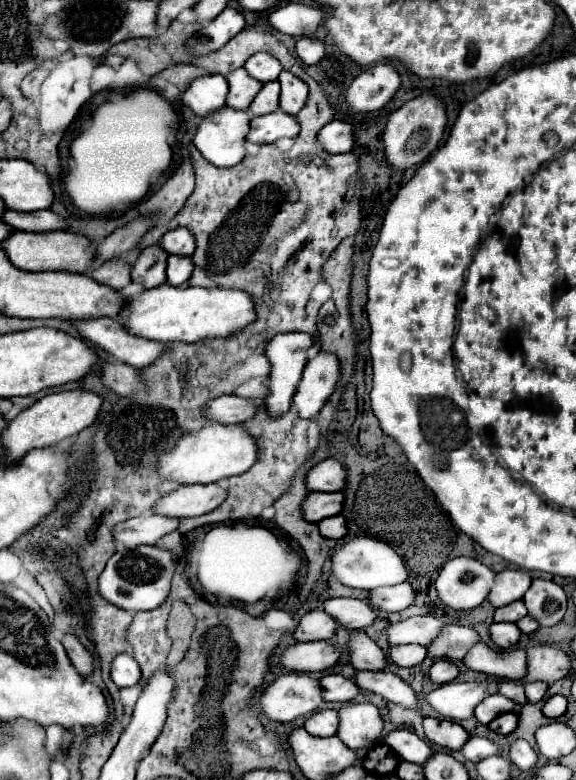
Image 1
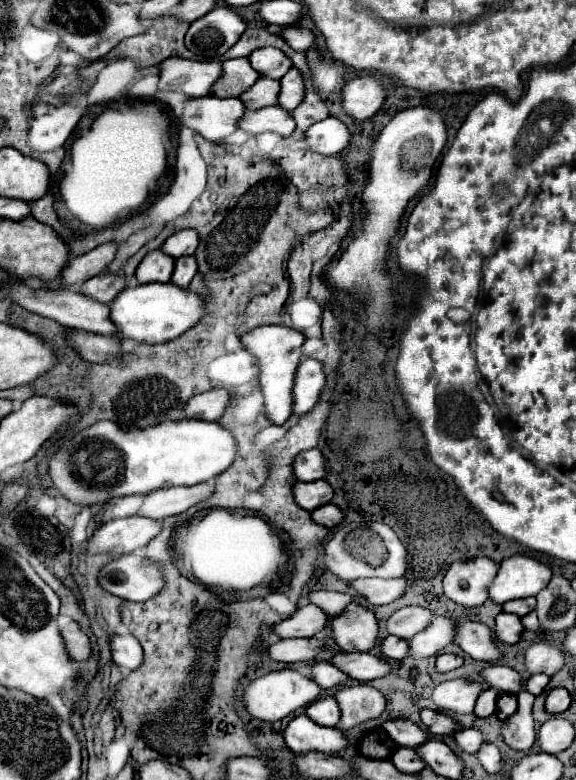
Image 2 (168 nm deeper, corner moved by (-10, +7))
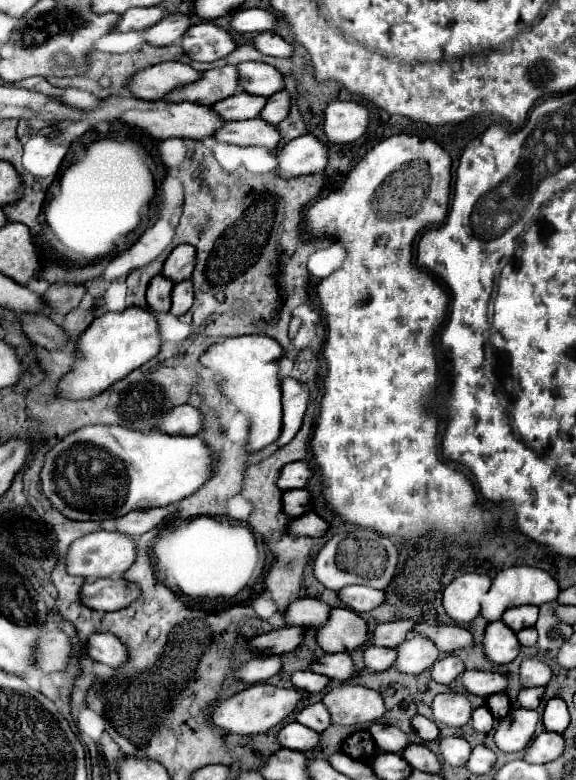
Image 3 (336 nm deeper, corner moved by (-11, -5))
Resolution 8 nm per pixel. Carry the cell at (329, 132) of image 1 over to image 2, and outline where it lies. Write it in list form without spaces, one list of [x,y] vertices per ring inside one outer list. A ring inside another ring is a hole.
[[[329,116],[321,122],[315,122],[307,132],[305,132],[305,142],[307,142],[307,148],[317,152],[317,154],[323,154],[323,156],[335,156],[339,154],[347,144],[349,144],[349,130],[347,126]]]

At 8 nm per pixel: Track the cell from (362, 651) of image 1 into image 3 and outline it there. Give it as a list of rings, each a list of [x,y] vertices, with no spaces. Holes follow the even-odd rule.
[[[332,608],[328,624],[318,628],[318,644],[324,652],[352,652],[366,644],[368,624],[350,608]]]

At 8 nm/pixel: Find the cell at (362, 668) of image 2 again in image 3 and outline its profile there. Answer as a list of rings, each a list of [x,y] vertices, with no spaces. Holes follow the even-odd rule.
[[[326,654],[318,662],[314,662],[310,670],[324,674],[330,680],[338,680],[338,682],[348,682],[358,674],[348,654]]]

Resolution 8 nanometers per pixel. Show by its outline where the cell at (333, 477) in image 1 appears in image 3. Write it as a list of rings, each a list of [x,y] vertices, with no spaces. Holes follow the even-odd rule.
[[[300,460],[300,462],[292,462],[288,466],[284,466],[282,474],[280,474],[280,490],[294,490],[294,488],[306,488],[308,482],[312,478],[312,468],[308,466],[308,462]]]

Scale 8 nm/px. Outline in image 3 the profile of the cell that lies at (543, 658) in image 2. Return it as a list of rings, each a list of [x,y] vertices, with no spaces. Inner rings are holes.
[[[526,658],[520,666],[520,680],[522,680],[522,686],[526,688],[546,686],[550,678],[552,678],[552,668],[538,658]]]

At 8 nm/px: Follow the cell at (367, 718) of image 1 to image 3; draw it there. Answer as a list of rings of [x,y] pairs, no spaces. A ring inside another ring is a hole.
[[[342,684],[326,690],[322,702],[330,710],[332,722],[342,726],[376,722],[386,712],[384,700],[376,690],[354,684]]]

